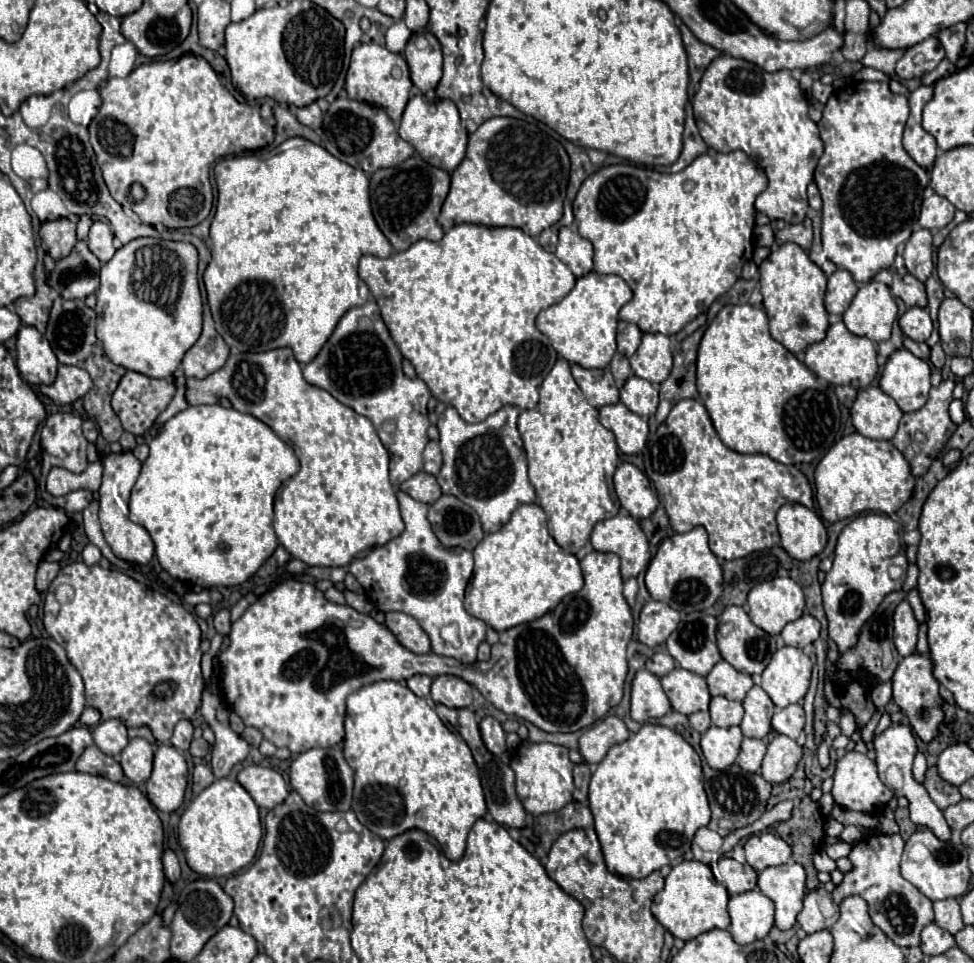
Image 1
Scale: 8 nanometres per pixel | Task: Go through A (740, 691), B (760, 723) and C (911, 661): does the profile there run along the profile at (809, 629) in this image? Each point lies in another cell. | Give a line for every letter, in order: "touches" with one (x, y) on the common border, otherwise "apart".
A: apart
B: apart
C: apart

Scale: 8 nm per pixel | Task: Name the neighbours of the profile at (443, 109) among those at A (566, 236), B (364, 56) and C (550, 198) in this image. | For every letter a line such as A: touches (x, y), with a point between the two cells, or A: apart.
A: apart
B: touches (404, 109)
C: touches (464, 155)

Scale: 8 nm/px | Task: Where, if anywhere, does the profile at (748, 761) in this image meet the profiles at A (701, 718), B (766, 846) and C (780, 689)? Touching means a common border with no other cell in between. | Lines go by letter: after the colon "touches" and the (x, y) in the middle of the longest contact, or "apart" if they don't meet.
A: apart
B: apart
C: apart

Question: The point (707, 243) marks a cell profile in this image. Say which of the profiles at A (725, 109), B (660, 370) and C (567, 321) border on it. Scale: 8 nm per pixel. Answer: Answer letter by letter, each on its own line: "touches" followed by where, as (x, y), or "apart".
A: touches (758, 164)
B: touches (659, 332)
C: touches (631, 291)

